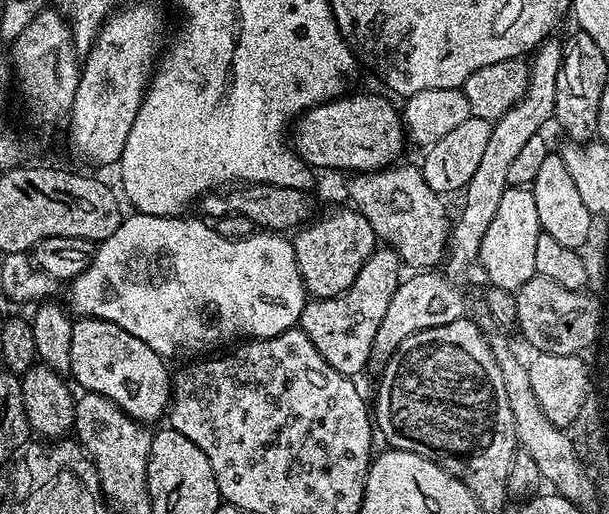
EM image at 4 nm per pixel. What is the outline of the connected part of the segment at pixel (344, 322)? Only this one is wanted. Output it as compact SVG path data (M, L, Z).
M376 248L369 260L357 272L357 280L345 292L332 298L317 298L308 301L304 306L298 329L313 340L313 348L321 352L321 356L337 372L348 376L356 376L368 369L373 348L373 336L377 336L377 328L381 328L381 320L389 308L389 300L393 300L393 292L401 281L401 263L397 251L390 248Z

